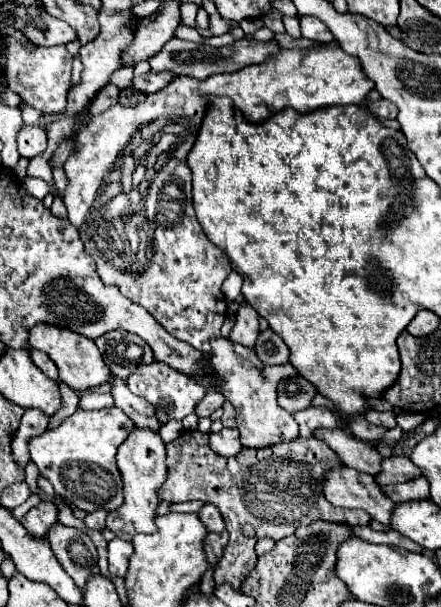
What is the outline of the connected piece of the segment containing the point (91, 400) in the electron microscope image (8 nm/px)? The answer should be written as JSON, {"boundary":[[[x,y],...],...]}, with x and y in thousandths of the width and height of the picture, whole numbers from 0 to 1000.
{"boundary":[[[186,647],[181,661],[177,661],[181,674],[240,674],[240,671],[254,671],[254,667],[259,667],[259,661],[254,661],[249,647],[240,647],[240,651]]]}

